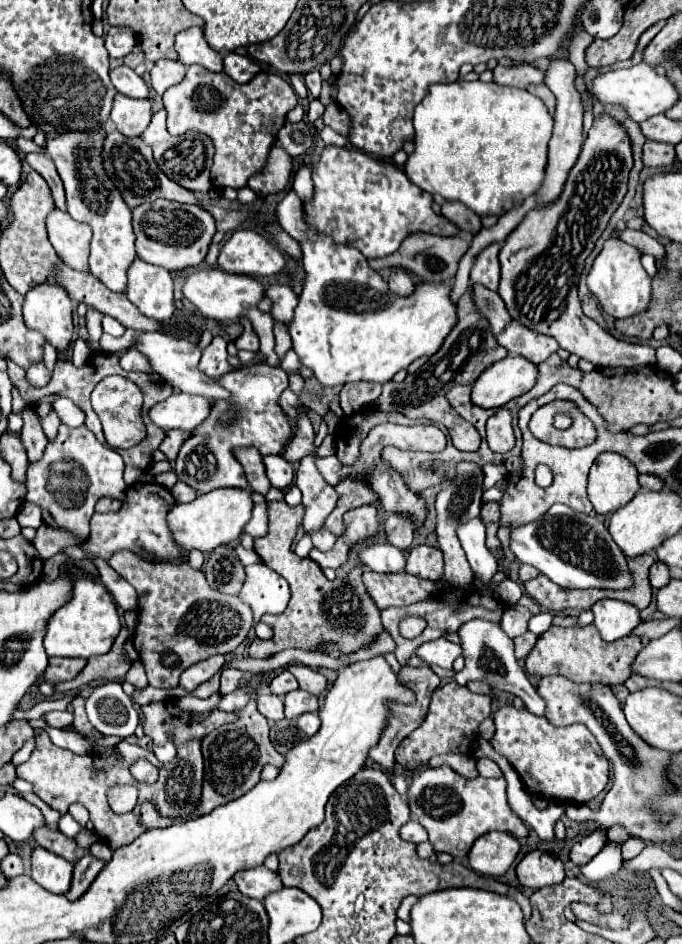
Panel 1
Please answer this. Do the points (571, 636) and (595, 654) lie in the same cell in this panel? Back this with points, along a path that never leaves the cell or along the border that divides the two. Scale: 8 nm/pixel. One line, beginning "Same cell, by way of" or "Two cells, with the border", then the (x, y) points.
Same cell, by way of (577, 644), (592, 650)

